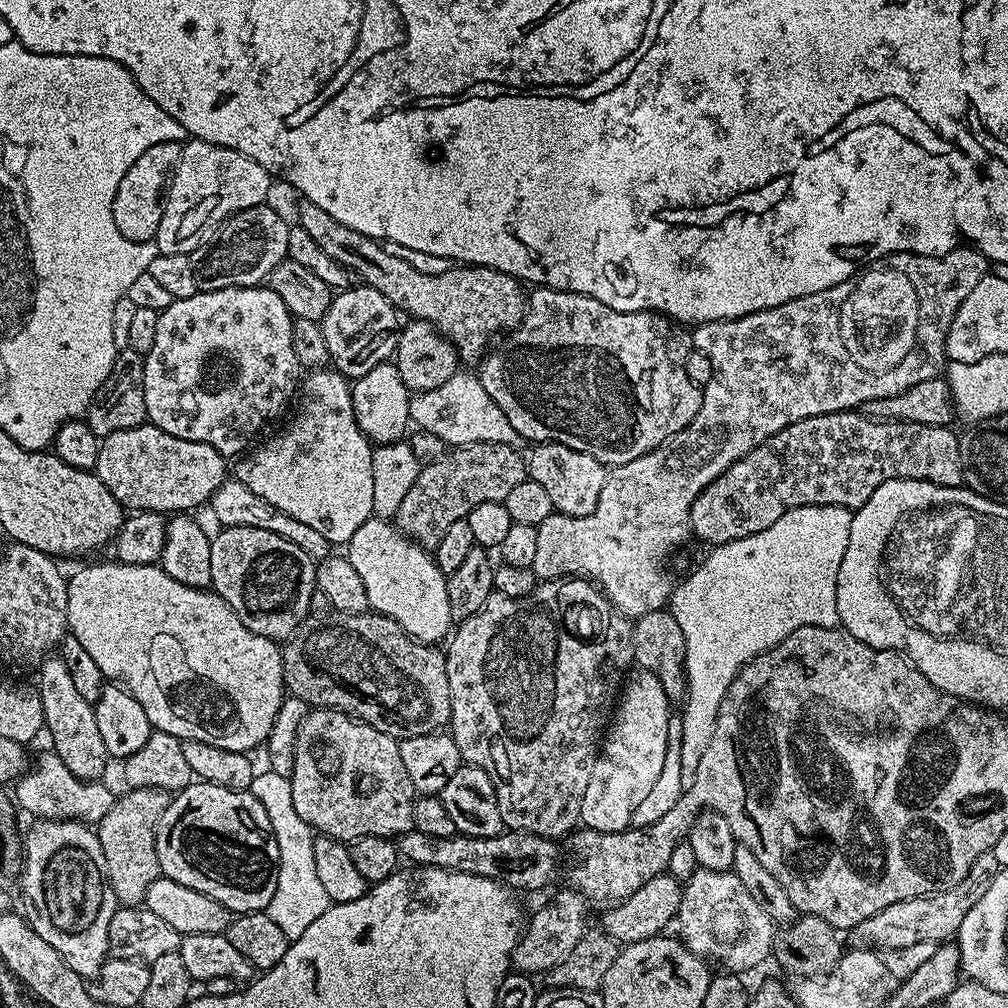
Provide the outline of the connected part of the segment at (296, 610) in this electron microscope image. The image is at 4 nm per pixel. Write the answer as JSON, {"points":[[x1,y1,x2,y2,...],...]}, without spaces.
{"points":[[238,526,237,528,221,527,217,536,211,537,210,546,210,588,217,596,220,596,234,614,254,634,264,636,268,640,277,642,287,641,288,637,296,632,299,626,310,612,310,598,317,591,316,566,317,561,312,560,306,554,306,550,298,550,294,542,282,538,278,534,270,534,270,530,258,530,250,526]]}

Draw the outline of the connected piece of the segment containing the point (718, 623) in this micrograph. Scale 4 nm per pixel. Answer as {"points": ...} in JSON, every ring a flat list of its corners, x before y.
{"points":[[811,504,790,510,774,522,774,526,766,526,758,534,750,534,750,538,735,540,729,544,721,544,713,547,712,552,684,581,673,587,670,597,670,611,674,622,678,622,678,630,682,630,684,639,684,675,686,677,686,699,682,707,682,786,689,788,694,786,694,777,698,774,698,762,702,762,702,754,706,754,706,746,710,746,710,738,714,738,714,726,718,718,718,710,722,706,722,698,726,698,726,690,730,690,730,682,740,672,745,664,750,663,754,657,762,655,769,648,782,642,794,630,802,626,822,626,823,628,835,628,836,618,836,583,838,582,838,566,842,566,842,554,846,554,846,542,850,538,850,526,852,525,852,512,839,506,829,504]]}

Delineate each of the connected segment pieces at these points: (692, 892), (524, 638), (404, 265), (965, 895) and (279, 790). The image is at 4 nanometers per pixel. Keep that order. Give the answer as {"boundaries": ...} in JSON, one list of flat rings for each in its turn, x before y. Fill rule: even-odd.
{"boundaries":[[[697,868,696,873,683,885,681,906,678,915,679,939,694,954,709,962,717,960,724,970,737,974,747,973,747,968,756,968,764,959,772,956,772,919,750,898,746,886,738,882,732,871,715,872]],[[561,578,537,583,534,591,522,598,506,598,506,594,493,590,490,598,482,602,482,610,478,610,478,614,470,618,459,621,458,627,451,633,447,641,448,648,446,647,446,674,450,682,451,698,450,735,465,763,476,765,490,774,494,790,498,794,498,810,502,810,505,829,561,838,560,836,566,835,572,827,580,824,582,794,586,794,586,785,590,783,590,770,594,770,596,753,602,743,602,733,614,711,626,673,634,664,633,627,633,621,613,608,608,597,597,585,583,578]],[[301,199,299,203,300,205,296,208,295,220,299,228,306,230,306,234,310,234,310,238,314,238,314,242,318,242,318,246,322,246,322,250,326,250,326,254,330,254,330,258,334,258,334,262,338,262,348,269,353,277,361,276,364,279,361,281,367,287,378,290,378,294,385,296,393,308,401,313,409,312,407,315,411,319,425,320,435,326,456,347,456,354,465,365,472,363,475,365,484,359,486,349,490,344,488,336,496,338,501,334,507,334,524,321,526,288,515,276,493,268,479,266,450,266,442,274,422,273,421,270,416,270,402,258,386,254,381,241,373,240,371,236,362,234,358,230,350,230,350,226,342,226,342,222,330,218,330,214,326,214,326,210,322,210,322,206,314,206,314,202,305,199]],[[992,852,981,854,974,861,974,866,958,882,958,886,950,886,950,890,935,892,932,896,919,896,910,898,906,902,894,902,894,906,886,906,886,910,878,910,866,922,858,922,850,930,852,948,866,948,869,950,895,950,909,948,918,942,948,942,959,933,962,918,974,910,978,898,990,890,994,878,998,878,1000,867],[884,948,884,949,880,949]],[[271,770,263,771,257,771,253,775,250,791,266,809,272,833,278,842,278,882,274,898,270,898,266,913,288,936,289,941,293,941,306,934,310,922,314,922,314,918,318,918,328,909,330,901,314,864,313,829,309,828,306,822,302,822,302,818,298,818,294,810,291,779]]]}

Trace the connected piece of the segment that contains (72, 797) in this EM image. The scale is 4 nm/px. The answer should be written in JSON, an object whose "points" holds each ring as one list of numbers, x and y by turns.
{"points":[[45,751,45,756,35,757,34,766,29,767,24,775,14,784,14,800,21,809,24,808,30,815,36,816,37,821,41,820,79,820,81,824,95,826,100,823,102,818,106,818,106,810,110,810,110,806,114,806,117,793,111,792,104,785,104,782,91,782,88,780,79,780,74,774,70,774,70,770,66,770,66,766,62,762,62,758,58,758,55,752]]}

